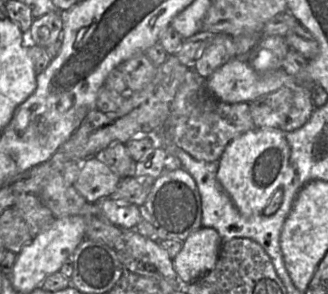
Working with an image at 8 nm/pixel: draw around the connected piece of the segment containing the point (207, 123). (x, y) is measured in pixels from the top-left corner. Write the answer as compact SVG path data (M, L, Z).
M189 69L171 105L168 132L172 142L196 160L218 161L227 145L240 135L255 129L249 103L226 103L217 99L206 87L203 77Z

